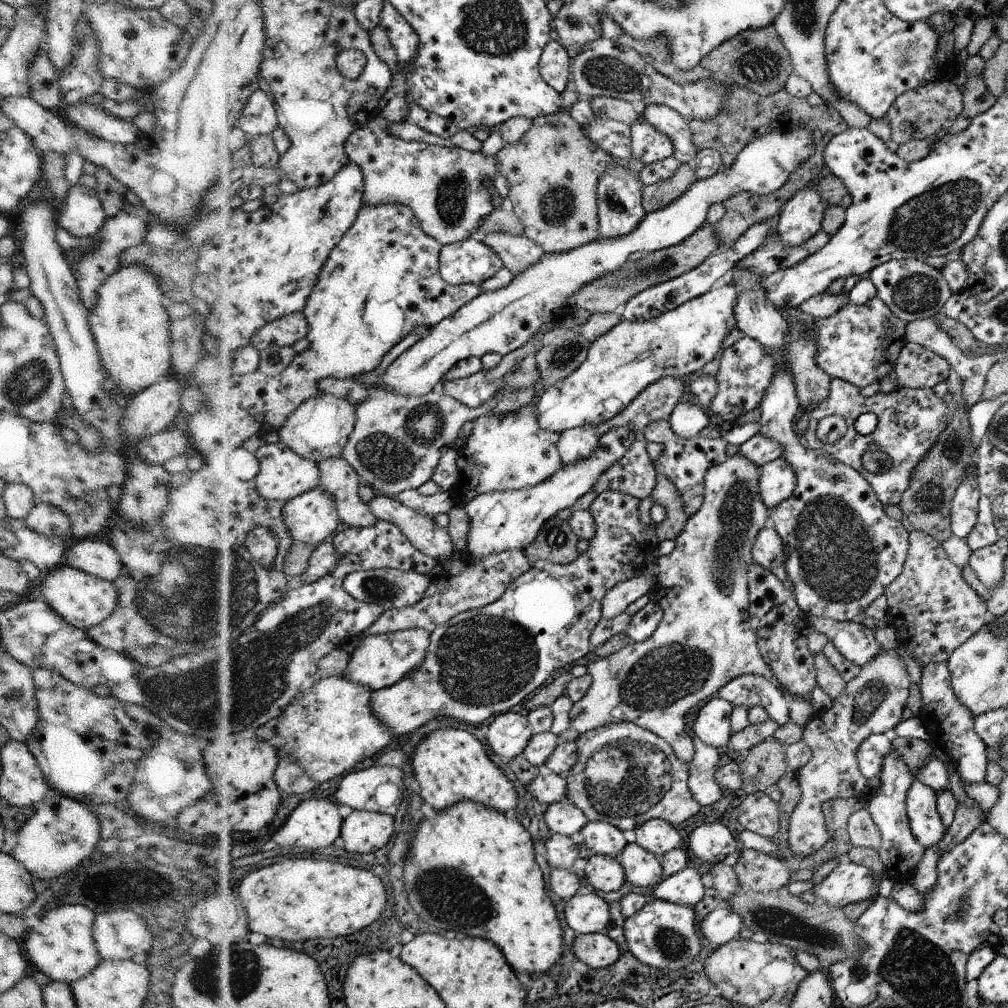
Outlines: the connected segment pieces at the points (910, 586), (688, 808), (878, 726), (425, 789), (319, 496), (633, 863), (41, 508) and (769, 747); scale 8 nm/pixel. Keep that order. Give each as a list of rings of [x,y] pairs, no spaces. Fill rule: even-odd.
[[[924,531],[911,532],[911,548],[907,551],[906,566],[884,594],[888,608],[885,620],[895,628],[901,646],[922,666],[947,661],[956,648],[995,618],[987,609],[983,597],[964,580],[963,569],[951,561],[939,541]]]
[[[629,722],[610,723],[594,731],[579,733],[577,740],[578,758],[575,765],[564,774],[567,782],[567,799],[577,806],[592,822],[610,823],[621,830],[634,830],[650,819],[662,819],[671,825],[698,814],[700,803],[688,790],[688,765],[675,755],[671,744],[663,737],[637,724]]]
[[[882,649],[870,662],[861,666],[859,675],[849,680],[844,690],[833,700],[833,707],[816,712],[803,726],[804,741],[811,748],[811,757],[798,772],[803,790],[791,816],[788,844],[799,857],[809,857],[819,851],[829,840],[827,826],[821,808],[832,799],[860,797],[868,792],[867,777],[862,773],[855,757],[855,748],[874,733],[886,733],[902,720],[908,700],[908,672],[906,664],[896,650]],[[890,656],[898,656],[898,668],[890,662]]]
[[[458,728],[436,729],[434,736],[424,738],[416,750],[413,766],[421,787],[421,798],[434,806],[436,812],[446,810],[463,800],[478,801],[497,811],[514,814],[517,792],[514,785],[486,754],[474,733]]]
[[[322,486],[289,500],[284,518],[295,544],[318,547],[332,540],[343,528],[337,500]]]
[[[636,842],[628,843],[617,858],[623,865],[628,882],[636,886],[654,888],[662,880],[660,859]]]
[[[46,503],[36,505],[24,522],[25,528],[29,528],[36,534],[65,539],[71,525],[70,519],[59,508]]]
[[[776,739],[774,742],[766,740],[753,746],[749,751],[749,756],[746,756],[744,761],[739,763],[742,790],[751,795],[754,793],[764,793],[771,788],[775,788],[777,782],[784,776],[784,773],[789,773],[785,749]]]

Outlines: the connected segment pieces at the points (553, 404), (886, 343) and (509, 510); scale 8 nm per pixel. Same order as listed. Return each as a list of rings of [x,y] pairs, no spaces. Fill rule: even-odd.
[[[733,282],[709,290],[684,304],[647,321],[621,319],[614,328],[591,342],[587,360],[553,387],[542,387],[536,399],[541,427],[560,434],[585,424],[600,424],[619,415],[646,387],[658,379],[694,374],[718,354],[724,337],[735,326],[735,304],[739,290]]]
[[[878,296],[861,305],[848,303],[834,316],[808,320],[812,336],[819,342],[817,363],[833,378],[856,385],[859,389],[880,383],[898,362],[899,352],[906,344],[907,321],[900,320]]]
[[[620,427],[600,438],[595,454],[580,463],[564,465],[564,468],[550,479],[536,487],[526,487],[519,491],[494,491],[480,495],[467,504],[469,516],[469,545],[466,550],[469,561],[492,558],[501,552],[524,550],[535,542],[536,535],[547,520],[558,512],[572,506],[580,496],[593,488],[595,480],[608,467],[625,455],[633,441],[629,427]]]

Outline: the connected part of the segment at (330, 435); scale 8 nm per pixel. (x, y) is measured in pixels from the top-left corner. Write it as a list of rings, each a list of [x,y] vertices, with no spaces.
[[[321,392],[303,404],[280,434],[280,442],[295,450],[300,456],[318,464],[337,459],[345,453],[358,420],[358,407],[351,401],[332,393]]]

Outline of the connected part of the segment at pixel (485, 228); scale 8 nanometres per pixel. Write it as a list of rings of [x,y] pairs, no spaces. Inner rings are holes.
[[[509,199],[502,202],[499,207],[494,208],[491,214],[471,234],[471,237],[482,241],[487,234],[497,232],[510,233],[512,235],[523,235],[524,233],[524,224],[516,216]]]

